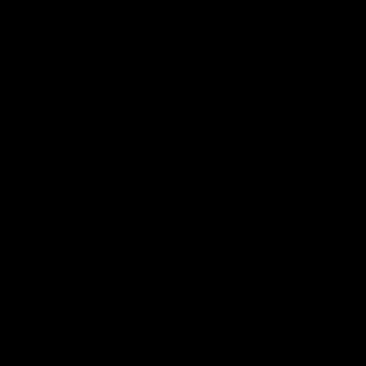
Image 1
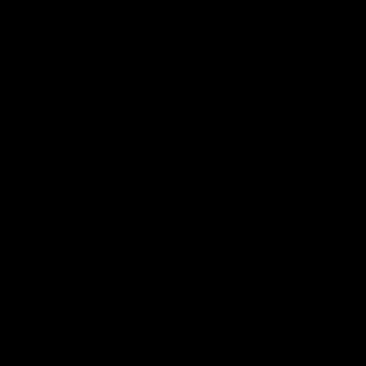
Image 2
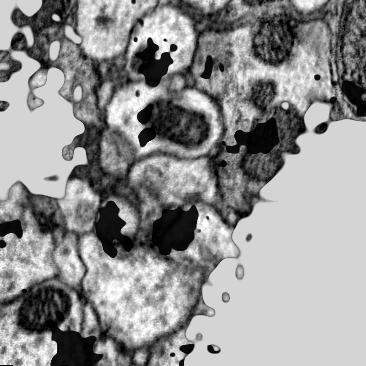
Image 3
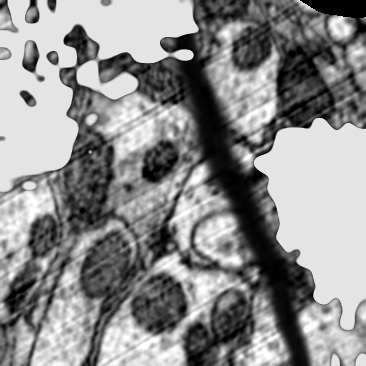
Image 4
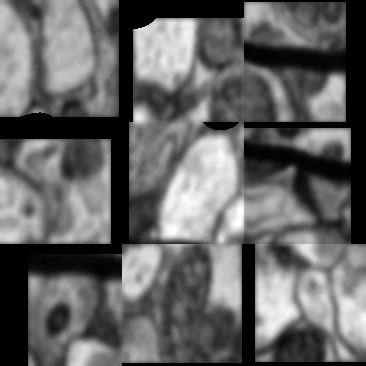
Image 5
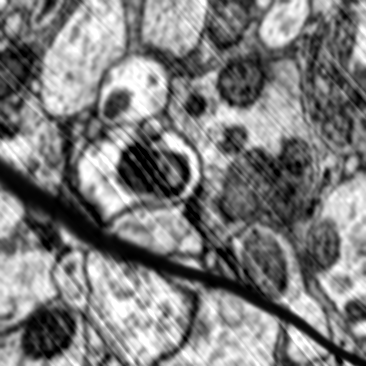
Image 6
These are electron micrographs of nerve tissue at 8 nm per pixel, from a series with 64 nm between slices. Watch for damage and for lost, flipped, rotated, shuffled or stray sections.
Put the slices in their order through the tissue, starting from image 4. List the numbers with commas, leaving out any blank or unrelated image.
4, 5, 6, 3

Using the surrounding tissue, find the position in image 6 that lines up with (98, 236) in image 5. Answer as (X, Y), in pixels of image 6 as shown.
(231, 348)

